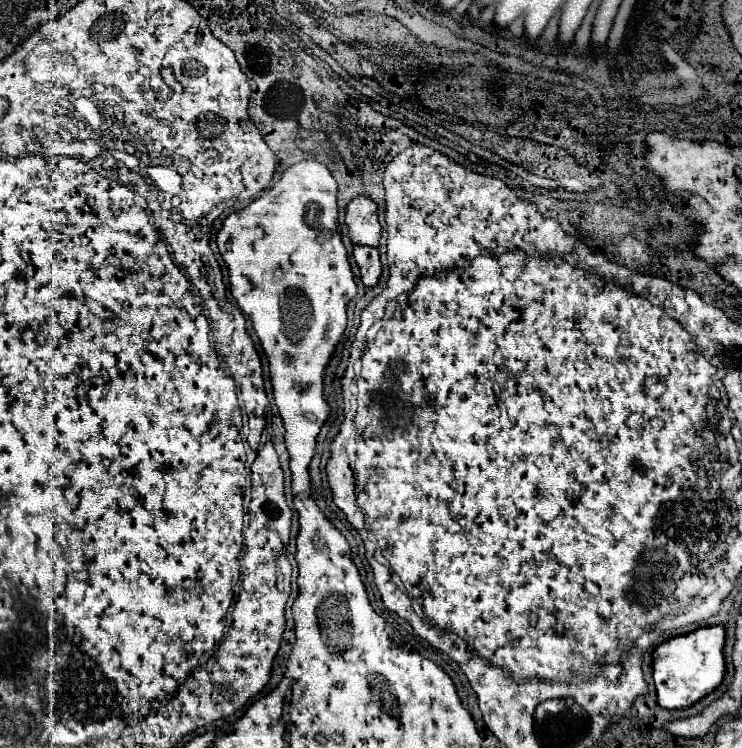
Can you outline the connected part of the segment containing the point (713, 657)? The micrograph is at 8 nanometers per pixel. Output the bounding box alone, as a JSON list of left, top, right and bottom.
[653,625,725,709]

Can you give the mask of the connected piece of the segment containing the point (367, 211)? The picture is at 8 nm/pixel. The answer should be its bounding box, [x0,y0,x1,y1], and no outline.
[345,195,381,247]

